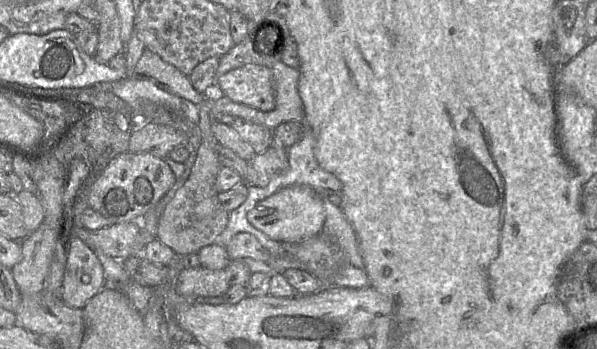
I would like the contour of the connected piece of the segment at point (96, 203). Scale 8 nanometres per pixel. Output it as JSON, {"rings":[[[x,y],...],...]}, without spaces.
{"rings":[[[125,152],[114,158],[87,188],[88,207],[112,224],[139,221],[156,206],[176,180],[165,160],[149,153]]]}

